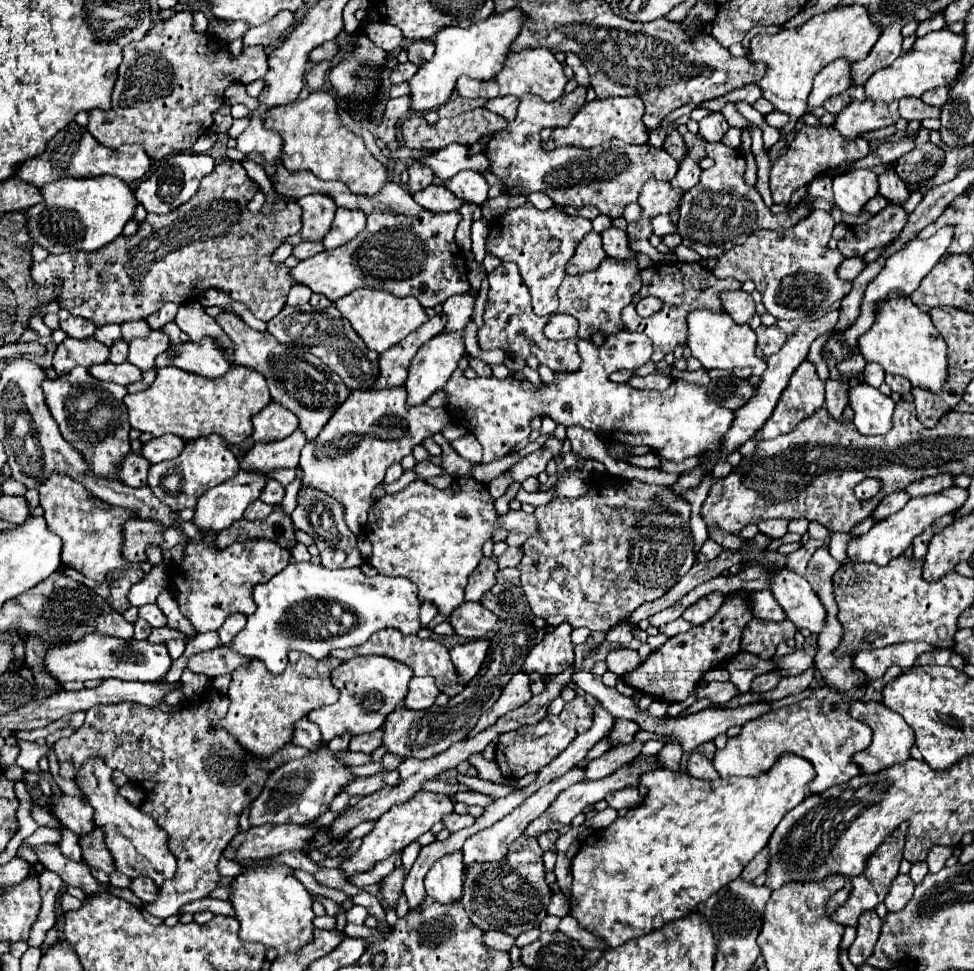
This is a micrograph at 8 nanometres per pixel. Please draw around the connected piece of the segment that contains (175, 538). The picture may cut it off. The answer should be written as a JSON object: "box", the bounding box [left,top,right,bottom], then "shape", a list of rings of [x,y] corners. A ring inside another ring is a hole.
{"box":[162,529,186,551],"shape":[[[166,529],[166,543],[162,543],[162,551],[178,545],[178,543],[184,543],[186,541],[186,535],[180,535],[178,531],[172,531],[172,529]]]}

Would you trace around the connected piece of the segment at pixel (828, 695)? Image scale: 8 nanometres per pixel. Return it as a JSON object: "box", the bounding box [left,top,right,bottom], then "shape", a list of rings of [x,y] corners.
{"box":[712,687,872,793],"shape":[[[818,687],[808,699],[768,711],[766,715],[746,723],[740,735],[728,739],[724,749],[716,749],[712,763],[722,777],[754,777],[770,769],[780,753],[790,751],[806,757],[816,769],[816,777],[808,787],[810,793],[824,791],[830,785],[846,783],[852,777],[860,775],[860,769],[852,763],[852,755],[864,751],[872,741],[870,727],[862,721],[852,719],[848,713],[848,707],[854,699],[858,699],[858,695],[840,695],[830,687]]]}

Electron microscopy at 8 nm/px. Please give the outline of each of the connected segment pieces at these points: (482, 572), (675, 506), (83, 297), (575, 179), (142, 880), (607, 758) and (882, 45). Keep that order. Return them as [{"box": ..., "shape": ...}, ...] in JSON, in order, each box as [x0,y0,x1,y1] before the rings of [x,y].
[{"box":[466,557,498,603],"shape":[[[484,557],[482,563],[478,565],[478,571],[474,571],[474,575],[470,575],[470,583],[466,587],[466,601],[480,603],[484,599],[484,595],[496,583],[496,571],[498,571],[496,561]]]},{"box":[518,481,694,631],"shape":[[[642,481],[600,483],[594,485],[586,497],[556,497],[536,507],[534,515],[540,533],[534,539],[526,539],[522,545],[524,557],[518,565],[522,571],[520,583],[532,613],[552,627],[568,621],[574,623],[574,627],[608,631],[612,625],[626,619],[638,605],[662,597],[694,565],[690,505],[686,499],[666,495],[666,491],[656,485]]]},{"box":[30,159,302,327],"shape":[[[224,159],[224,161],[220,161],[220,163],[214,167],[214,171],[212,171],[210,175],[206,175],[206,177],[202,179],[202,183],[200,183],[196,195],[194,195],[190,201],[186,201],[182,207],[178,207],[178,209],[166,213],[166,221],[170,219],[168,223],[176,223],[176,221],[182,217],[182,233],[154,233],[154,225],[152,225],[150,221],[152,221],[152,217],[156,217],[156,215],[148,215],[148,217],[140,223],[140,227],[138,227],[138,231],[136,231],[134,237],[124,237],[124,235],[120,235],[118,239],[114,239],[112,243],[108,243],[106,247],[102,247],[102,249],[98,249],[98,251],[94,251],[94,253],[76,251],[76,253],[48,255],[44,261],[32,263],[32,269],[30,269],[30,271],[32,271],[32,279],[34,279],[36,285],[40,285],[40,287],[52,287],[56,281],[60,281],[60,283],[62,283],[62,285],[58,285],[60,295],[58,295],[58,299],[56,299],[58,305],[64,307],[64,309],[68,309],[70,315],[80,315],[80,317],[86,317],[86,319],[94,321],[96,327],[102,327],[102,325],[106,325],[106,323],[122,323],[122,321],[132,321],[132,319],[144,319],[144,317],[152,315],[154,311],[158,311],[158,309],[162,307],[162,303],[172,301],[172,303],[178,303],[178,305],[180,305],[180,303],[186,303],[186,301],[194,301],[194,299],[198,299],[198,295],[202,295],[202,291],[206,291],[206,289],[210,289],[210,287],[216,287],[216,289],[222,289],[222,291],[230,293],[232,299],[238,299],[238,301],[246,303],[246,307],[248,307],[258,319],[270,321],[270,319],[272,319],[274,315],[278,315],[278,311],[284,307],[286,295],[288,295],[290,287],[294,285],[294,279],[290,277],[290,269],[286,269],[284,263],[272,263],[272,261],[270,261],[270,255],[274,253],[274,249],[276,249],[288,235],[298,233],[298,229],[300,229],[298,223],[300,223],[300,217],[302,217],[302,209],[300,209],[300,205],[298,205],[296,201],[290,201],[290,199],[288,199],[286,209],[280,209],[278,213],[268,213],[268,215],[264,215],[264,213],[250,213],[250,211],[246,209],[246,203],[254,197],[256,191],[258,191],[258,185],[246,175],[246,169],[242,167],[242,163],[232,161],[232,159]]]},{"box":[488,87,678,217],"shape":[[[576,87],[572,93],[562,95],[554,103],[542,103],[536,95],[524,95],[516,119],[510,121],[506,129],[498,131],[488,143],[488,171],[498,175],[506,191],[512,195],[530,195],[540,191],[558,205],[592,205],[608,217],[620,217],[628,203],[638,201],[646,181],[672,181],[678,171],[678,163],[664,149],[656,149],[652,145],[626,145],[618,139],[604,143],[602,147],[594,147],[594,151],[580,151],[578,147],[544,151],[540,145],[542,127],[566,125],[584,101],[586,87]]]},{"box":[130,877,158,903],"shape":[[[138,877],[132,881],[130,889],[146,903],[152,903],[154,899],[158,899],[158,887],[152,879],[146,879],[146,877]]]},{"box":[584,741,642,781],"shape":[[[634,741],[630,745],[620,745],[620,747],[614,747],[610,751],[606,751],[602,757],[598,757],[598,759],[588,763],[588,767],[584,771],[584,781],[602,779],[602,777],[614,773],[624,763],[636,759],[640,755],[640,751],[642,751],[642,743],[640,741]]]},{"box":[850,27,902,87],"shape":[[[886,27],[886,31],[882,31],[882,35],[876,41],[870,55],[866,59],[862,59],[862,63],[852,65],[850,73],[852,73],[852,85],[854,87],[864,85],[866,79],[870,79],[876,71],[892,65],[894,59],[900,57],[900,53],[902,53],[900,29],[902,27]]]}]

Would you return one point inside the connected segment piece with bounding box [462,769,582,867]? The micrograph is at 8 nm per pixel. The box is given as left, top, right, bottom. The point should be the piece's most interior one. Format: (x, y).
(492, 844)

